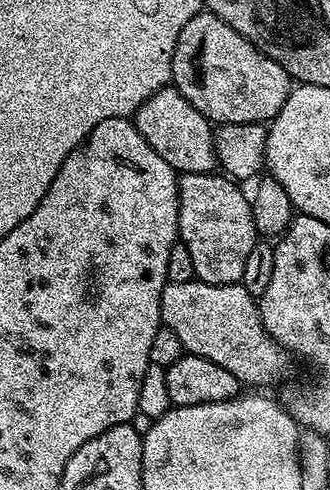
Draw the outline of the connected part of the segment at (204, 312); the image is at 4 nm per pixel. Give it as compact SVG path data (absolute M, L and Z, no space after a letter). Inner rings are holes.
M167 282L160 296L160 312L162 313L162 325L172 328L180 339L183 351L196 356L204 356L204 360L212 360L212 364L220 364L220 368L228 368L232 376L246 388L266 388L262 386L274 386L290 370L291 359L282 345L264 328L260 320L260 312L255 295L250 295L245 290L245 285L213 286L207 282Z

